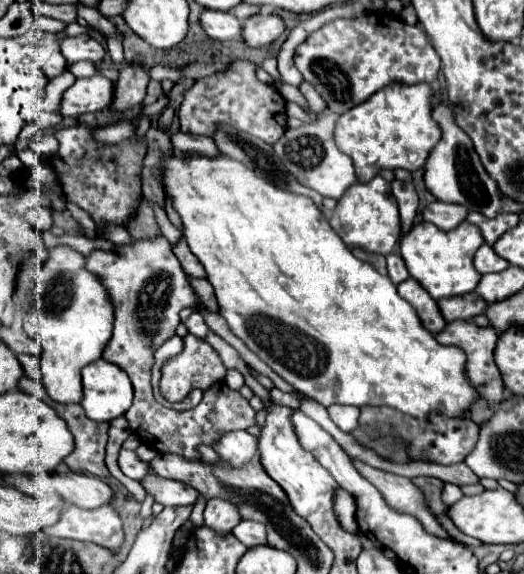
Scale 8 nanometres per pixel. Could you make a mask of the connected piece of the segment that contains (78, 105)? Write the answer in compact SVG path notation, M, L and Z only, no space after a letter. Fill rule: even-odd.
M94 75L90 79L76 79L76 83L64 93L60 115L76 117L86 111L108 109L114 97L116 83L104 75Z

